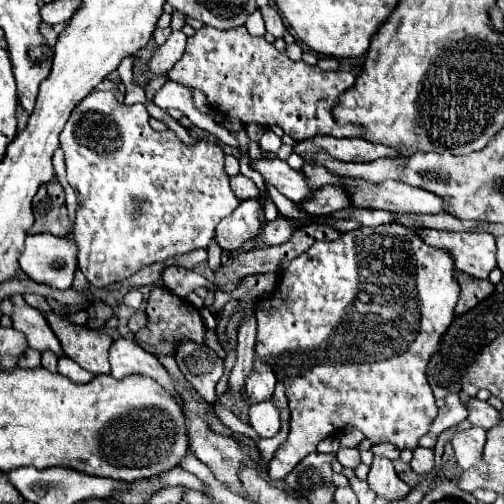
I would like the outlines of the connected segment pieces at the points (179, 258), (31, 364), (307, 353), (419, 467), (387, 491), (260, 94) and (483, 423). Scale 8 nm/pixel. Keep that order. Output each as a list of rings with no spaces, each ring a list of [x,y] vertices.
[[[197,249],[190,253],[177,255],[175,257],[175,260],[178,265],[193,269],[197,264],[199,264],[201,261],[207,260],[208,251],[207,249]]]
[[[28,348],[28,350],[20,356],[18,366],[20,366],[20,368],[30,368],[30,370],[32,370],[32,368],[40,368],[40,352]]]
[[[382,224],[382,226],[374,226],[374,228],[358,228],[352,232],[344,232],[338,240],[330,240],[330,242],[316,242],[308,252],[300,254],[284,272],[282,272],[282,286],[278,286],[274,296],[268,296],[262,300],[262,308],[260,302],[256,304],[256,354],[260,356],[260,360],[264,364],[268,364],[274,374],[278,378],[284,378],[284,388],[286,388],[286,396],[288,396],[288,406],[290,406],[290,434],[288,440],[278,448],[278,452],[274,454],[274,458],[270,460],[268,466],[268,476],[272,480],[282,480],[288,472],[292,472],[292,468],[308,454],[316,452],[316,446],[320,440],[328,438],[330,434],[334,434],[336,430],[342,428],[356,428],[360,430],[372,444],[380,444],[380,442],[390,442],[394,446],[408,448],[414,450],[418,446],[418,440],[428,432],[434,416],[438,414],[434,396],[432,396],[432,388],[428,386],[426,380],[426,366],[430,362],[430,356],[436,352],[442,336],[446,334],[448,326],[454,320],[454,306],[458,300],[460,288],[458,282],[454,280],[454,260],[448,252],[426,246],[416,234],[414,230],[408,230],[400,224]]]
[[[418,446],[414,450],[414,458],[410,462],[412,470],[418,472],[418,474],[428,474],[432,468],[434,468],[434,452],[430,448],[422,448]]]
[[[374,458],[372,466],[370,466],[370,474],[368,474],[368,486],[372,492],[376,492],[376,496],[384,498],[384,500],[396,500],[396,498],[404,498],[410,492],[410,486],[406,482],[402,482],[392,466],[392,460],[388,458]]]
[[[204,26],[188,38],[184,56],[168,70],[168,80],[206,94],[210,106],[226,118],[238,118],[244,126],[260,124],[264,128],[280,126],[296,142],[326,134],[336,138],[354,138],[362,128],[354,124],[338,124],[332,118],[332,106],[338,96],[354,86],[350,72],[324,72],[306,62],[292,62],[264,38],[250,36],[248,30],[218,30]]]
[[[470,398],[466,404],[466,410],[468,410],[468,422],[472,426],[480,426],[488,430],[500,422],[498,410],[494,410],[488,402],[482,402],[478,398]]]

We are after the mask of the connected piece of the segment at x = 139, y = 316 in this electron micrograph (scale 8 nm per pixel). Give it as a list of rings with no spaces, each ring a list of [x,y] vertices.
[[[136,310],[136,312],[132,314],[132,318],[128,320],[128,328],[136,334],[140,328],[144,328],[144,326],[146,326],[146,322],[148,322],[146,314],[144,314],[144,312],[140,312],[140,310]]]

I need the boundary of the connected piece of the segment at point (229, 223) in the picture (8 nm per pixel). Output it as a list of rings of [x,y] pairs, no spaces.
[[[244,200],[234,214],[216,228],[216,244],[222,250],[238,250],[246,240],[260,232],[260,200]]]

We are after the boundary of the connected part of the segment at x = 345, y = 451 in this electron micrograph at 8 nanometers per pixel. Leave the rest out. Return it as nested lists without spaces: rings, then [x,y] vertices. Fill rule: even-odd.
[[[340,448],[336,452],[338,456],[338,462],[344,466],[344,468],[356,468],[360,464],[360,452],[356,448]]]

